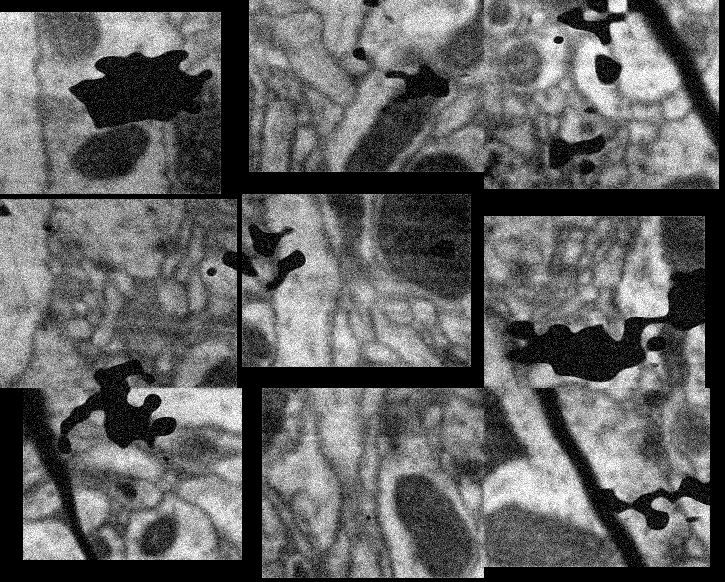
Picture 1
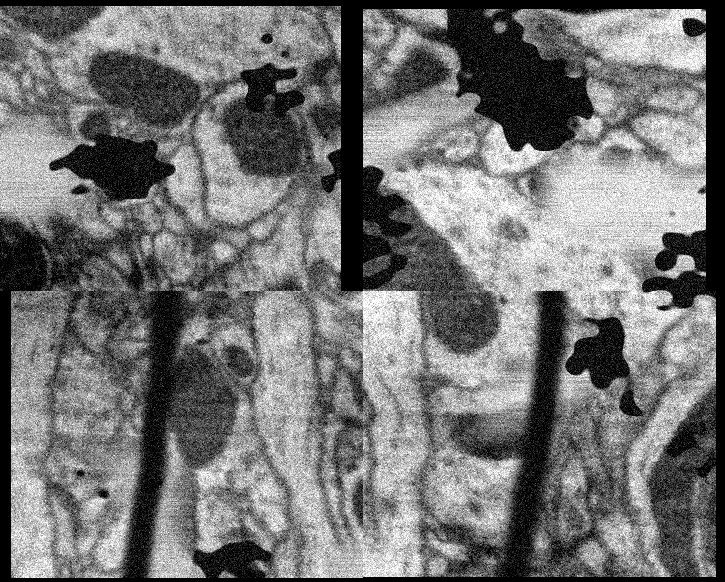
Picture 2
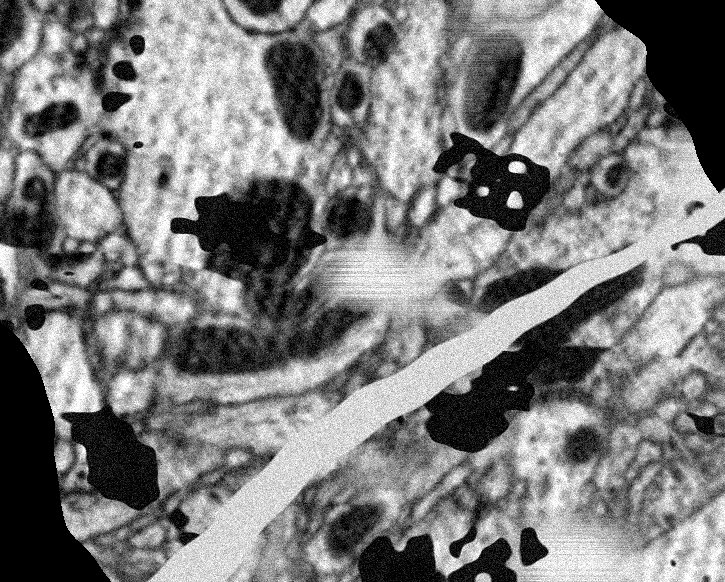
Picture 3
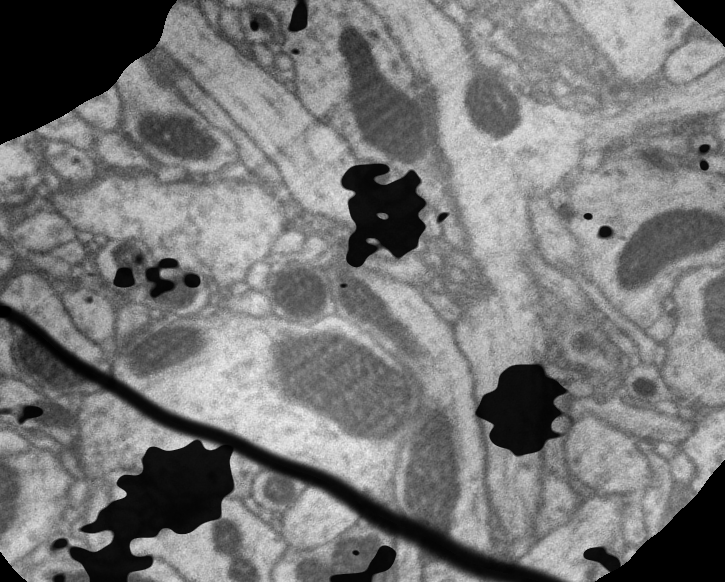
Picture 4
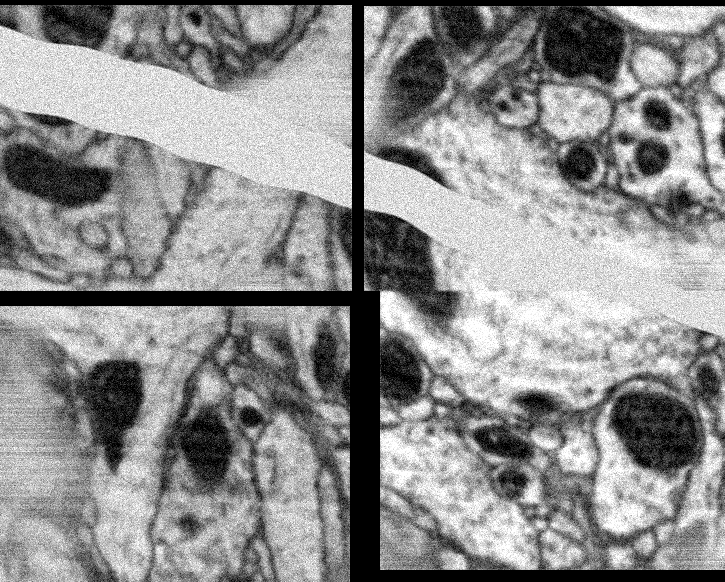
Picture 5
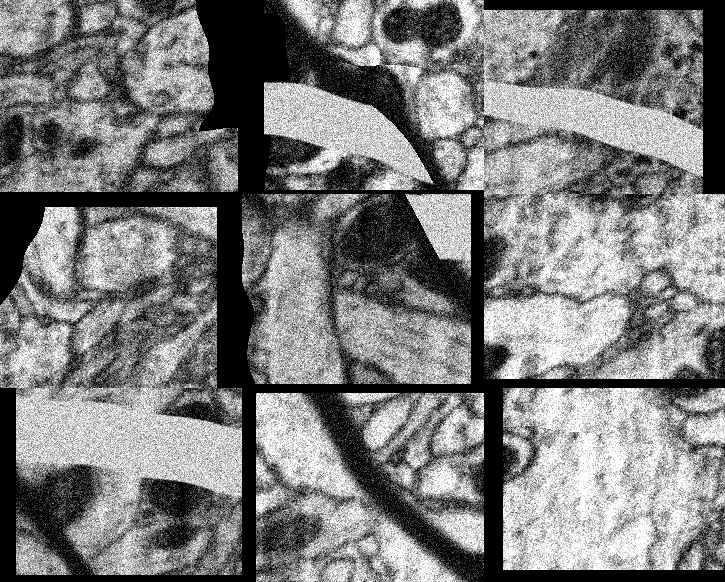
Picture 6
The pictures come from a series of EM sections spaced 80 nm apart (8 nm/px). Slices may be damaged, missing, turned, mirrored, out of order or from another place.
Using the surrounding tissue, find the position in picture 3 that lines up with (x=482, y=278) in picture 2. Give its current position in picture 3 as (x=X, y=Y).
(x=224, y=167)

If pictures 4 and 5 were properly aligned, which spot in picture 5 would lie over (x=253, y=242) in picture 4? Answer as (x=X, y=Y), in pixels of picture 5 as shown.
(x=404, y=432)

